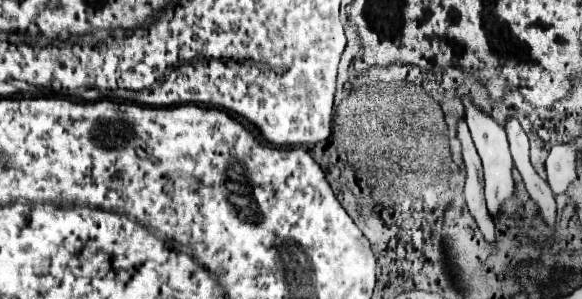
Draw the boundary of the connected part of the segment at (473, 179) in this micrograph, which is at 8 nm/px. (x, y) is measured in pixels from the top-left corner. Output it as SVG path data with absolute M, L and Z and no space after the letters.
M464 119L458 121L458 141L462 143L462 159L466 165L466 187L464 187L464 197L470 213L474 215L482 235L486 241L494 241L494 223L492 217L486 209L484 201L484 179L482 179L482 165L480 157L476 153L476 147L472 143L468 125Z

